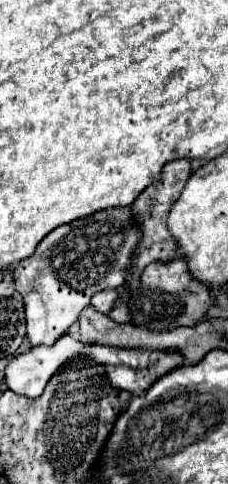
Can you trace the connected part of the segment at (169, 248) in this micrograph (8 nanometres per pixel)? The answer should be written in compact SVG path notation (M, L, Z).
M179 159L179 161L171 161L165 165L163 169L163 179L149 185L139 197L137 201L131 205L133 207L133 217L135 221L139 223L141 231L143 231L143 239L139 243L139 249L137 249L137 257L133 261L133 267L129 271L129 277L127 277L127 285L129 289L135 289L139 285L139 275L143 273L143 269L153 263L153 261L173 261L177 259L177 243L171 235L171 231L167 229L167 215L173 207L173 203L179 199L187 179L191 177L191 161L187 159Z

